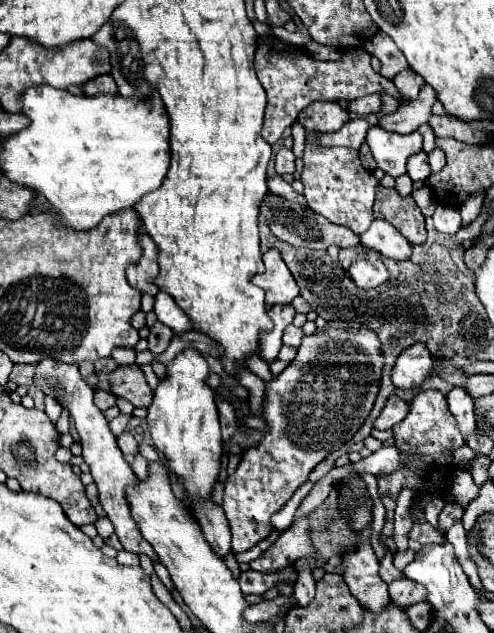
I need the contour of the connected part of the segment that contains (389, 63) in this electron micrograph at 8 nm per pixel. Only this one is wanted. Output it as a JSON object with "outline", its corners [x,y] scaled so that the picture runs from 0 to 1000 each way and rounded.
{"outline":[[[767,49],[747,71],[755,71],[755,77],[747,77],[767,96],[771,96],[771,118],[783,125],[796,125],[804,115],[824,109],[824,96],[816,90],[816,84],[808,81],[808,74],[791,65],[791,58],[783,58],[775,49]]]}

